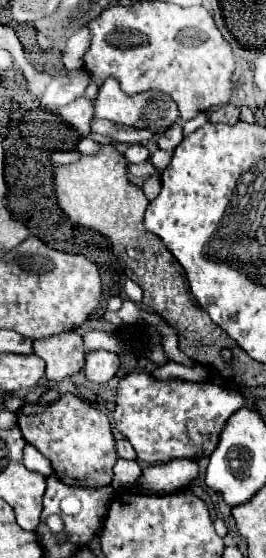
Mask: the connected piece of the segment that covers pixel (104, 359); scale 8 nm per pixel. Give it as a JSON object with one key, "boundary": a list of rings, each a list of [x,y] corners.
{"boundary":[[[94,350],[86,354],[86,364],[84,364],[84,374],[90,382],[104,384],[108,382],[120,366],[120,360],[114,352],[108,350]]]}

